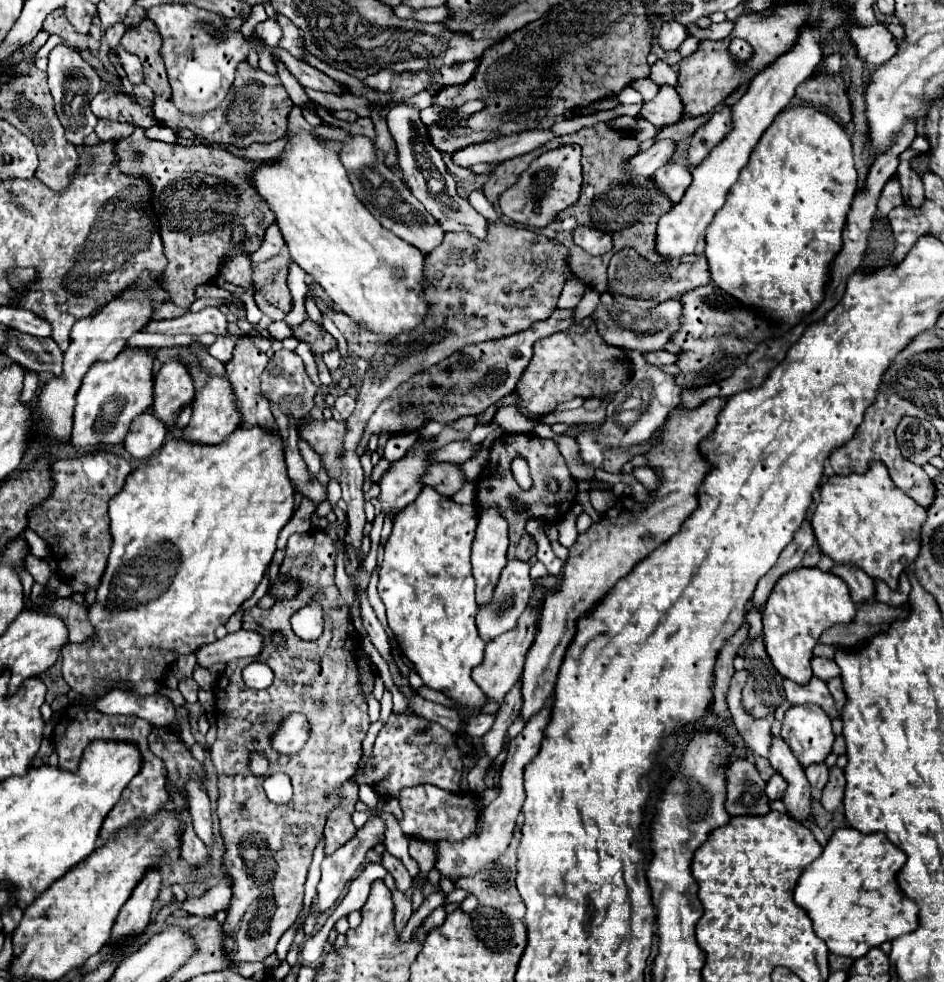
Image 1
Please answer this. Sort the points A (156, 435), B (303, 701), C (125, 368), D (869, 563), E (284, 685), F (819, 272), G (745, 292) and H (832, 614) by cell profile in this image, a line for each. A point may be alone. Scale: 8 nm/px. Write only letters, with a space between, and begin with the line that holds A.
A
B E
C
D
F G
H

